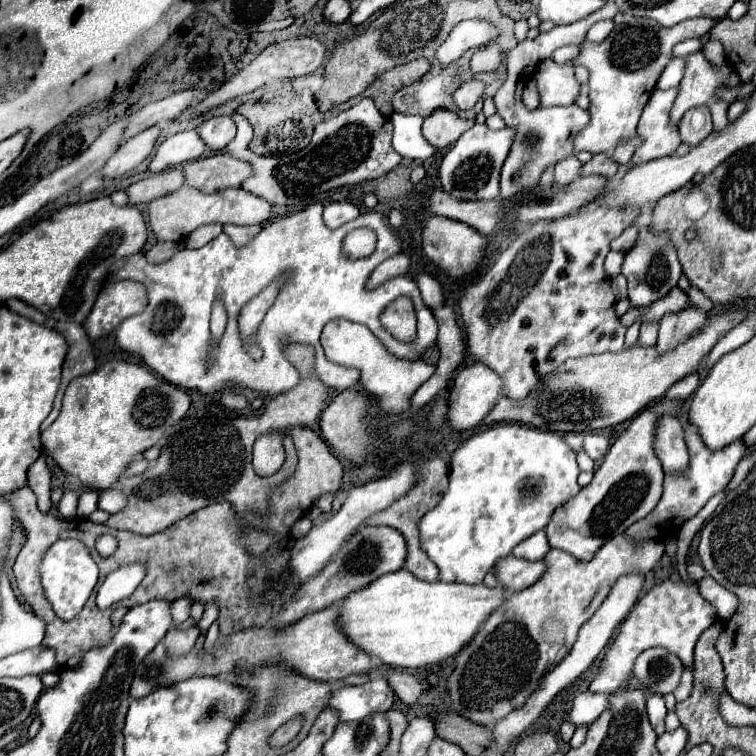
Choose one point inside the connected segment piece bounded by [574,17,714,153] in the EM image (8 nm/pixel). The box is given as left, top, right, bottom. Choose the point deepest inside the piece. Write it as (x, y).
(624, 68)

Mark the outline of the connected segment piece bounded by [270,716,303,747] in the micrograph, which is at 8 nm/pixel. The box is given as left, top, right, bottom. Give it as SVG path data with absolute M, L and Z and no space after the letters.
M300 716L292 719L290 723L286 723L286 725L278 727L278 731L274 731L274 735L270 737L270 745L272 745L272 747L280 747L280 745L286 745L290 739L294 739L294 737L298 735L298 731L300 731L302 724L303 717Z

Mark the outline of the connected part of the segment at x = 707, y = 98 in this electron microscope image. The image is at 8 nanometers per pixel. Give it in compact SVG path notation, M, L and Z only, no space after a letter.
M702 51L688 55L686 73L684 73L684 79L680 81L680 87L678 87L680 91L678 91L678 97L676 97L676 101L674 101L672 113L670 113L670 123L676 125L688 109L692 109L692 107L700 107L700 105L706 105L706 107L712 111L714 129L720 131L722 127L726 127L726 125L728 125L728 117L726 117L728 103L722 101L716 93L718 93L718 89L722 89L722 87L730 87L730 85L728 85L728 79L730 79L732 71L734 71L734 69L732 69L728 63L722 63L720 67L712 65L712 63L702 55Z

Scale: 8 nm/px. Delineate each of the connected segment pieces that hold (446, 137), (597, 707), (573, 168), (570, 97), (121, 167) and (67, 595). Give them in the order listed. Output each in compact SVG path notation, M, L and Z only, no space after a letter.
M434 111L424 119L422 133L436 149L450 147L458 141L458 137L474 127L474 119L460 119L452 111Z
M592 691L578 693L568 719L576 725L594 723L608 707L608 701L610 701L610 693L592 693Z
M574 155L558 161L554 167L554 183L558 187L570 185L574 179L580 179L580 169L582 169L582 163Z
M546 59L538 65L536 81L540 91L540 107L574 105L580 93L580 83L574 77L574 67L558 65L552 59Z
M154 125L154 127L138 133L136 137L128 139L104 165L104 169L102 169L104 179L116 179L116 177L122 177L126 171L136 169L156 147L158 135L160 135L160 129L158 129L158 125Z
M76 539L66 541L58 540L44 555L42 567L40 567L40 577L42 577L42 587L48 597L48 601L54 607L54 613L64 619L72 621L82 607L86 605L88 597L92 595L98 582L99 569L95 561L90 557L88 549Z

